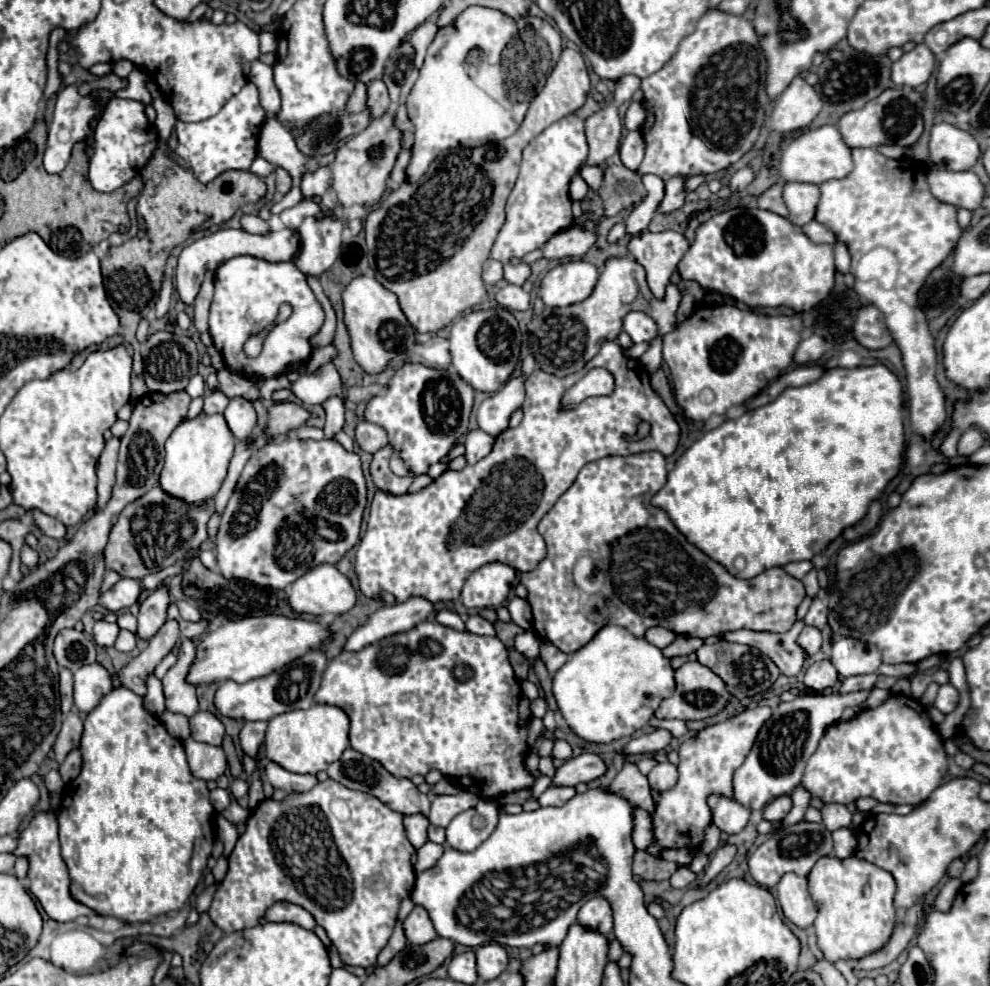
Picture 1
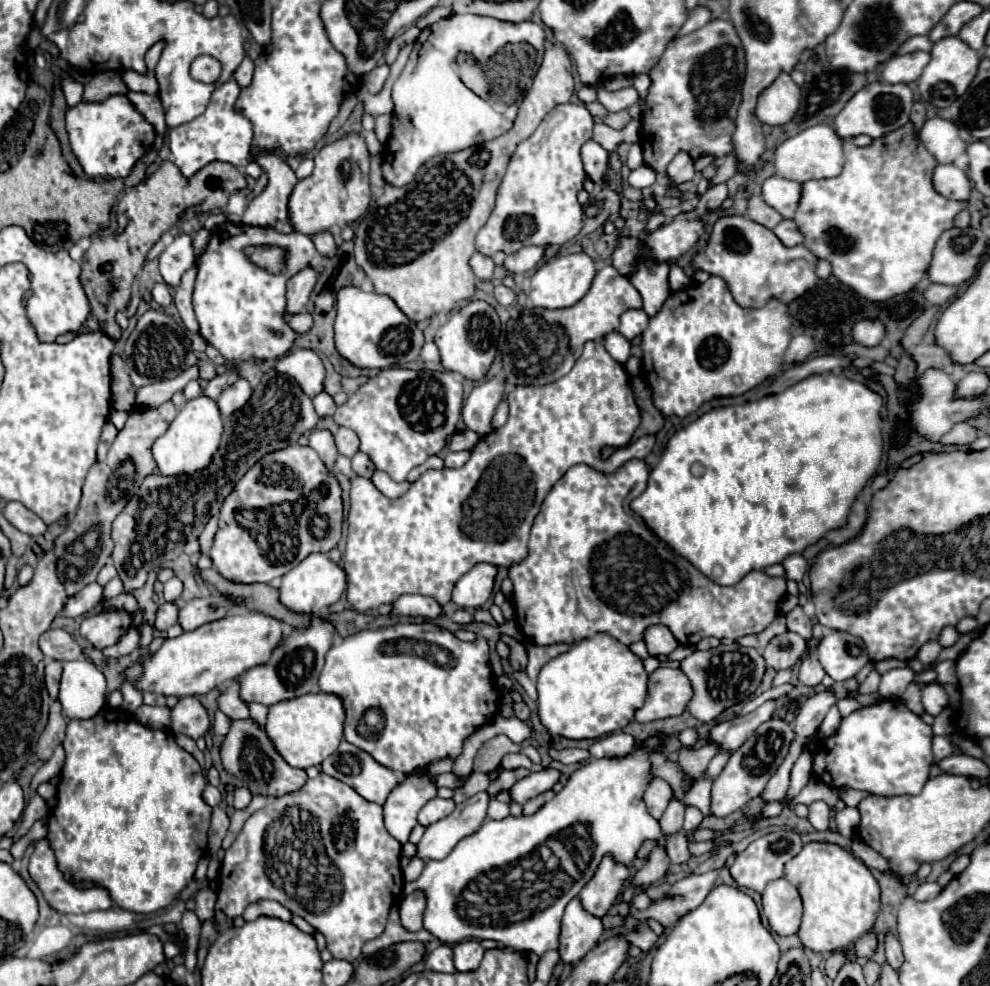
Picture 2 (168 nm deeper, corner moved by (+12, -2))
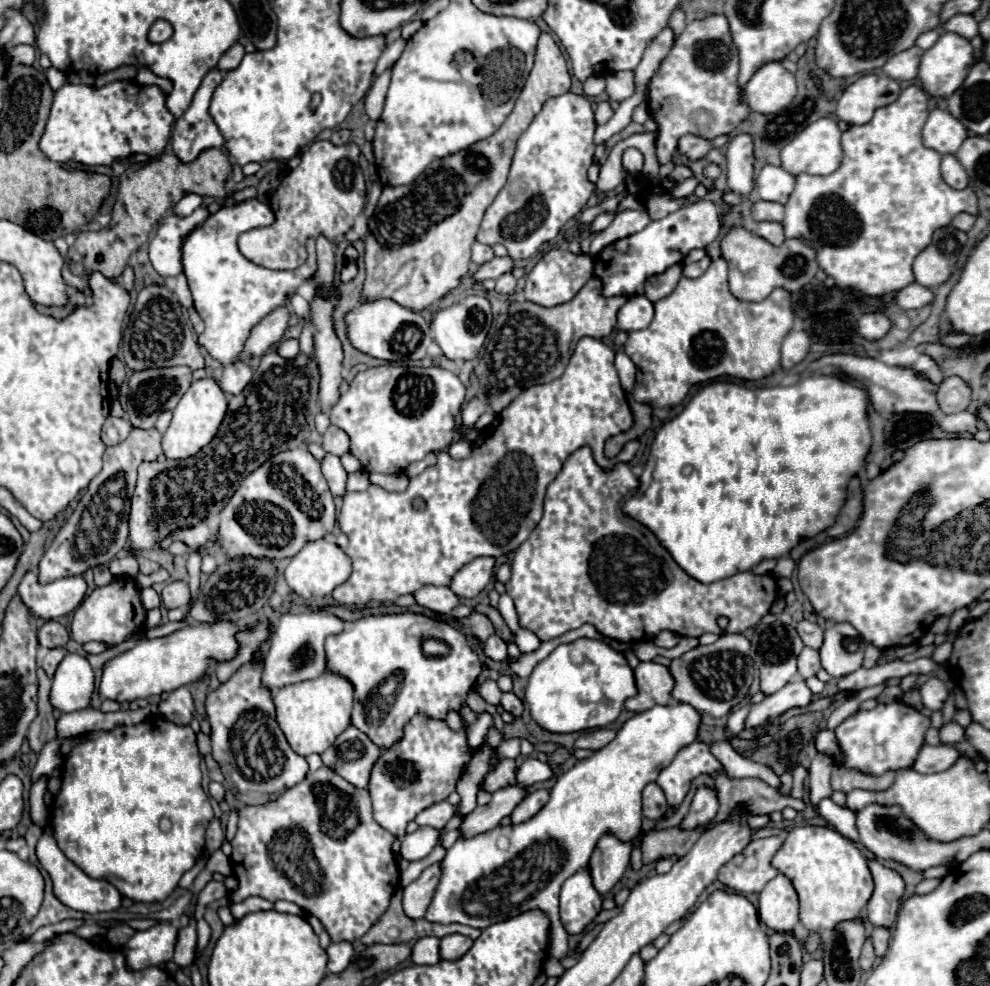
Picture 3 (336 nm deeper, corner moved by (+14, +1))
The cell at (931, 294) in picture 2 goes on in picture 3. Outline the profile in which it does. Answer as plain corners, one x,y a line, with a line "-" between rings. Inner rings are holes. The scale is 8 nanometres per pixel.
914,282
898,292
898,296
894,298
894,304
902,310
910,310
910,308
922,308
922,306
930,304
932,300
934,300
934,292
930,288
924,288
922,284

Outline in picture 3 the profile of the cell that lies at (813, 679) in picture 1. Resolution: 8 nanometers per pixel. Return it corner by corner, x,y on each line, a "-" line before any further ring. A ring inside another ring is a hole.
804,648
802,654
798,656
798,674
800,678
812,678
816,676
816,672
820,670
820,656
818,650
812,648

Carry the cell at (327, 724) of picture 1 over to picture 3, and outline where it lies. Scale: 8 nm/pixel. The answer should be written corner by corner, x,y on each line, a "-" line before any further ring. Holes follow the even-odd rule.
324,672
324,676
318,676
316,680
274,690
272,702
276,706
276,720
292,750
300,756
310,756
322,754
326,748
330,748
334,740
350,726
352,694
352,684
334,672

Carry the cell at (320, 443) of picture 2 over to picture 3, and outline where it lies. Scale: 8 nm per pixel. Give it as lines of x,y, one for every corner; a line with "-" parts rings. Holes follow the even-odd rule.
332,454
324,456
324,460
322,460
322,474
328,480
330,492
334,496
344,496
346,494
346,470
340,464
338,456
332,456

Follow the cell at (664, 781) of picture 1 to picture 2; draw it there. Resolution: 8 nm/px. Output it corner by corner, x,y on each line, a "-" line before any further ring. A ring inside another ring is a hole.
654,777
650,781
650,785
648,785
648,789
644,791
644,803
646,803
650,815
654,819
660,819
670,801
672,801
672,789
670,789
670,785
664,779

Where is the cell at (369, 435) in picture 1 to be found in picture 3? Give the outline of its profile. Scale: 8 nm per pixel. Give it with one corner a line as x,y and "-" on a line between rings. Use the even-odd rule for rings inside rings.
330,426
326,432
324,432
324,442
322,442
324,450
334,454
334,456
342,456
346,452
350,452
350,438
344,430
336,428
336,426

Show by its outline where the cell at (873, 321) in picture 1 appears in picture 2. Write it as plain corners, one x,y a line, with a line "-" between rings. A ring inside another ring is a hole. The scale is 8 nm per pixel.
864,319
860,323
854,325
854,341
860,343
860,345
866,345
866,347
874,347
874,345
880,345
880,341
884,339
886,335
886,329
882,325
882,321
872,321
872,319

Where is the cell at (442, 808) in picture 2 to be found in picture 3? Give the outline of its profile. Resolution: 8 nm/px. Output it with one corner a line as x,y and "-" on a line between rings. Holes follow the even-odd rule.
446,800
442,802
436,802
432,806
428,806
426,810
422,810
418,816
416,816
416,824
418,826
432,826
432,828
444,828
446,822
454,816
454,806

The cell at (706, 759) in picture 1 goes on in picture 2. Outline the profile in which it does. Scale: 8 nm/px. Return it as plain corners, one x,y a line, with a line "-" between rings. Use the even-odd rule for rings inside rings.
770,699
764,705
760,705
756,711
744,715
744,717
734,717
726,723
718,723
710,731
710,739
720,743
724,751
736,751
764,721
768,721
776,713
778,701

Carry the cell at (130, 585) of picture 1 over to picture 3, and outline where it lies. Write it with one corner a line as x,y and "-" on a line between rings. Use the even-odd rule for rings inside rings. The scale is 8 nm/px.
26,572
18,586
18,594
34,616
56,620
74,612
82,604
86,588
88,586
82,576
62,578
42,586
36,580
36,572

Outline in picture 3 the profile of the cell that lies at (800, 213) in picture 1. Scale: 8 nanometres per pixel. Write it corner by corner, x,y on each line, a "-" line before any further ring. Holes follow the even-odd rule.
764,166
760,176
756,178
756,194
760,200
770,200
778,204
786,204
788,196
794,190
796,178
780,166

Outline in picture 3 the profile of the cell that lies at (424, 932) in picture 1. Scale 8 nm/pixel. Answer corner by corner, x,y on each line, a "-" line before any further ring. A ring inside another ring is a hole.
432,864
430,868
426,868
422,872
422,876
418,880
414,880
412,884
408,884
404,888
402,906
404,906
404,912
408,918
412,918
412,920
424,918
426,908
438,886
438,880
440,880
440,866

